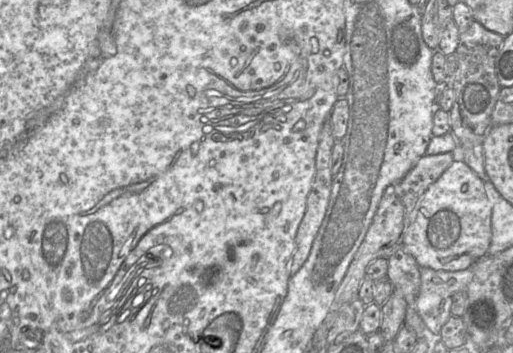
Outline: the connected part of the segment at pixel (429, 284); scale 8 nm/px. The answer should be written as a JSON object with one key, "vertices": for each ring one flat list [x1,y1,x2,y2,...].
{"vertices":[[473,266,459,271,434,270,428,267,420,267,419,270,421,285,414,308,433,335,440,336,441,328,451,316,452,296,459,290,467,290,473,278]]}

